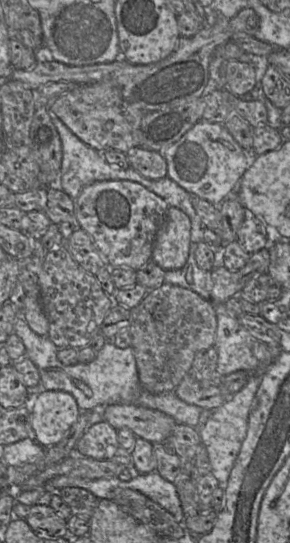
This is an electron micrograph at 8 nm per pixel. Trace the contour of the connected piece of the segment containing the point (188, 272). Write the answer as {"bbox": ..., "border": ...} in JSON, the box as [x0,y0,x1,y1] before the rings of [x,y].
{"bbox":[165,243,213,300],"border":[[[197,243],[190,246],[189,256],[185,265],[180,269],[167,270],[165,272],[165,283],[188,288],[198,293],[201,297],[211,300],[213,280],[211,271],[200,268],[195,259]]]}

